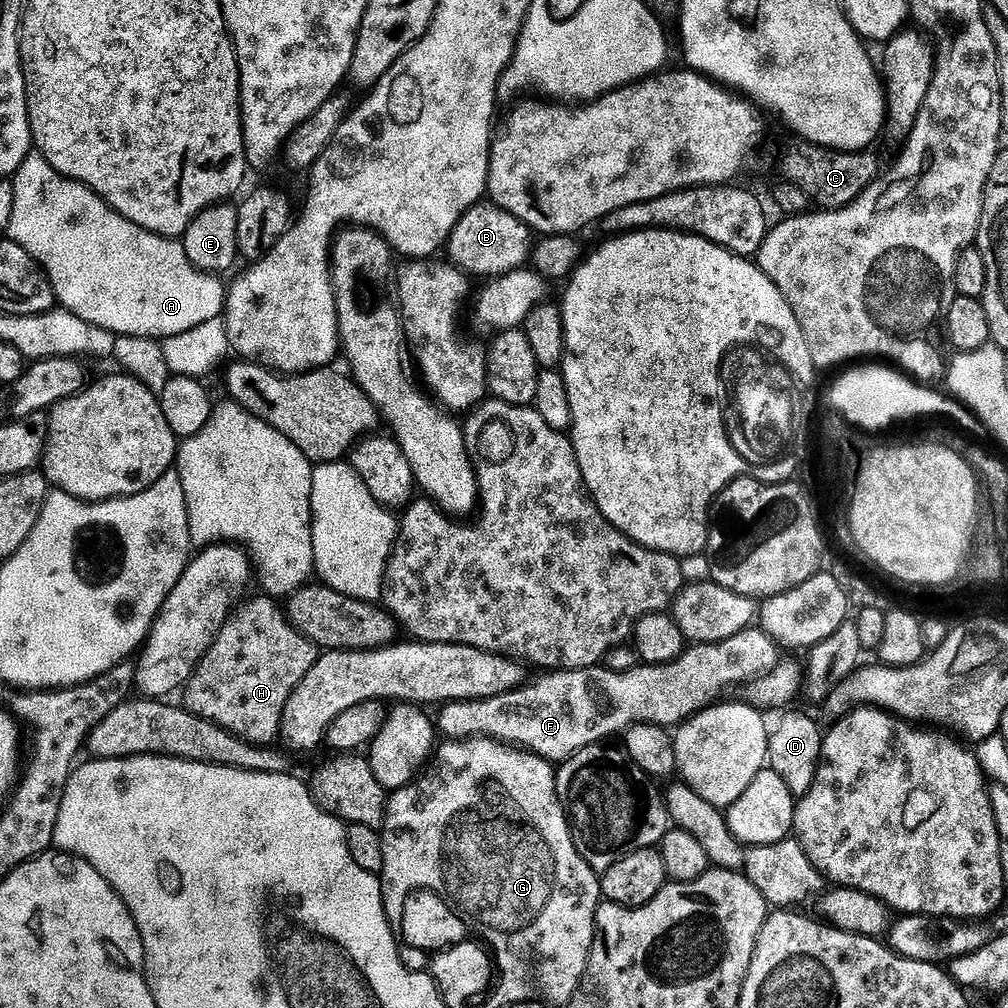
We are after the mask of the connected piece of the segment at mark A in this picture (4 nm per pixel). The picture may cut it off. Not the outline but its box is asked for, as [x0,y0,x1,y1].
[7,150,226,341]

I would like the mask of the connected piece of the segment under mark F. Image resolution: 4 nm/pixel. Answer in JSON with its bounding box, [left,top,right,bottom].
[434,626,782,762]

